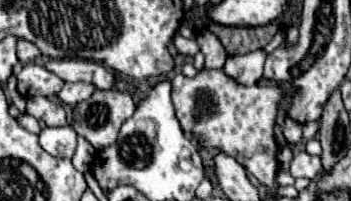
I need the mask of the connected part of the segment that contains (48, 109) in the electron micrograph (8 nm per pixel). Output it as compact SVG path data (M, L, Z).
M36 96L36 98L28 98L28 106L26 106L26 114L34 116L36 120L44 122L46 126L66 126L66 110L62 104L52 102L44 96Z

